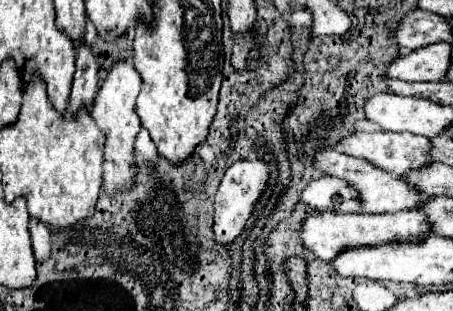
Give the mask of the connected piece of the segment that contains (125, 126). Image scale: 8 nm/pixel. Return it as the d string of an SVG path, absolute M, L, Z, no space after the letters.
M119 59L107 71L107 77L101 83L101 87L95 95L95 101L93 101L91 117L95 119L99 129L103 129L107 135L105 165L103 165L103 189L107 193L121 191L121 189L127 189L129 185L133 185L133 143L141 129L139 117L135 113L135 99L137 99L137 93L141 91L141 83L143 81L141 81L141 75L137 73L137 69L127 59Z

